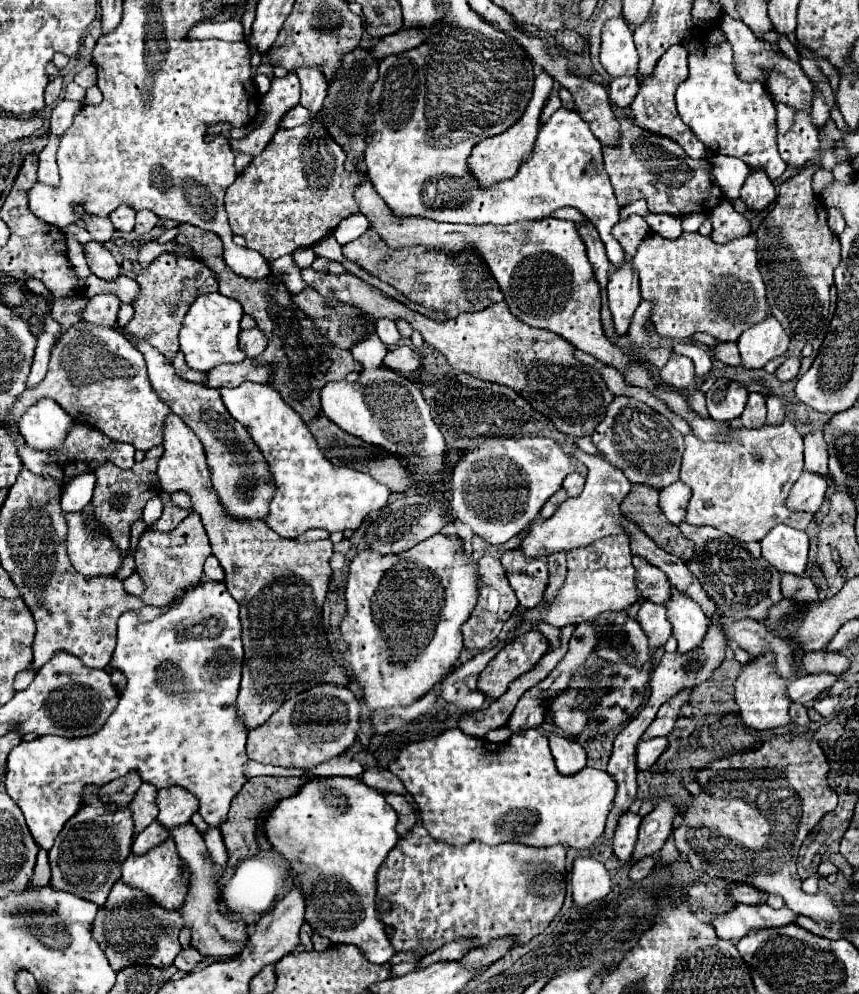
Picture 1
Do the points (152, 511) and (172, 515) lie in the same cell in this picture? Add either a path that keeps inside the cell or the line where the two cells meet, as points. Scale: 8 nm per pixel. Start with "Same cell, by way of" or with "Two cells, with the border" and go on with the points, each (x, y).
Two cells, with the border (148, 527), (152, 526), (162, 516), (163, 505), (162, 498), (160, 495)

